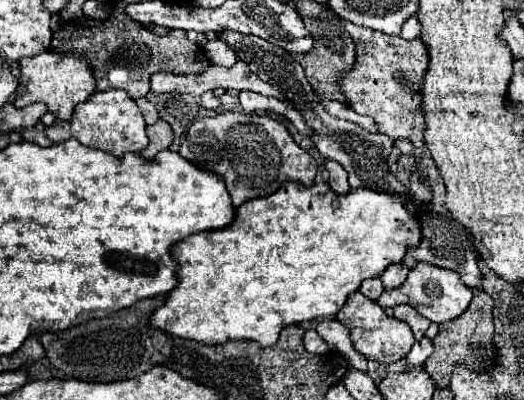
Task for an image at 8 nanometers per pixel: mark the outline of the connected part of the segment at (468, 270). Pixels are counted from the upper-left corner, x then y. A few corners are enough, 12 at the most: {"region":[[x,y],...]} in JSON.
{"region":[[435,183],[433,215],[419,217],[423,239],[415,261],[457,271],[481,289],[477,251],[443,203]]}

